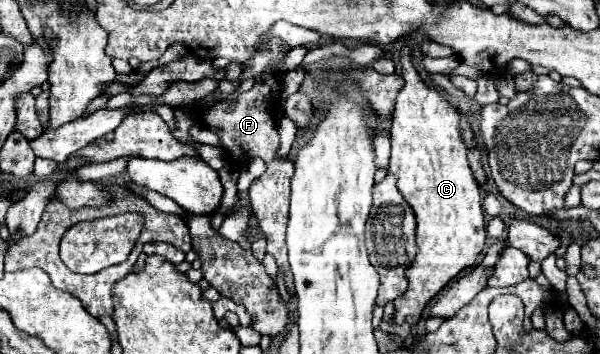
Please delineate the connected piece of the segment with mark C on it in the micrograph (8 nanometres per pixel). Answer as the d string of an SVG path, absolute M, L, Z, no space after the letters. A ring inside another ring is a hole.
M405 46L401 50L401 66L403 66L403 80L405 86L401 88L393 112L393 124L391 124L391 162L389 162L389 174L397 178L397 188L413 208L415 220L417 220L417 256L413 260L413 266L407 268L405 276L409 280L409 288L403 296L395 300L395 324L407 322L409 326L415 326L421 318L423 308L435 294L445 288L461 270L475 266L477 256L481 254L485 246L485 216L483 216L483 204L479 186L473 178L473 172L467 162L467 146L461 140L459 122L461 114L455 110L443 92L433 90L425 86L415 72L411 64L411 50Z

